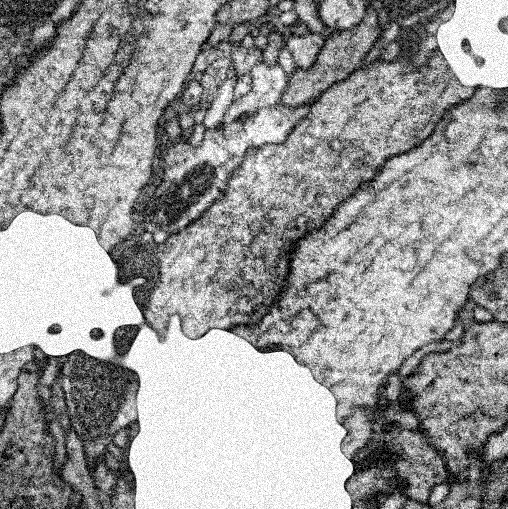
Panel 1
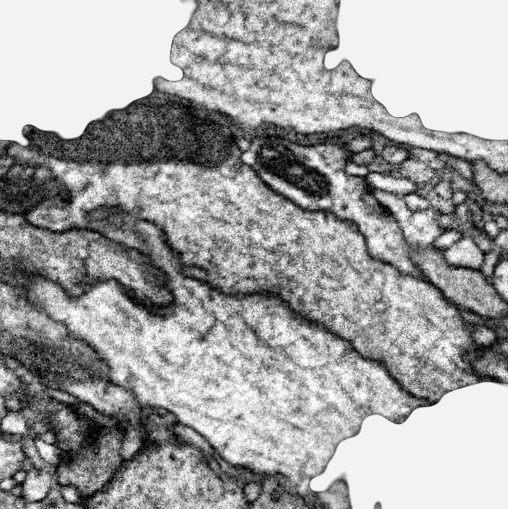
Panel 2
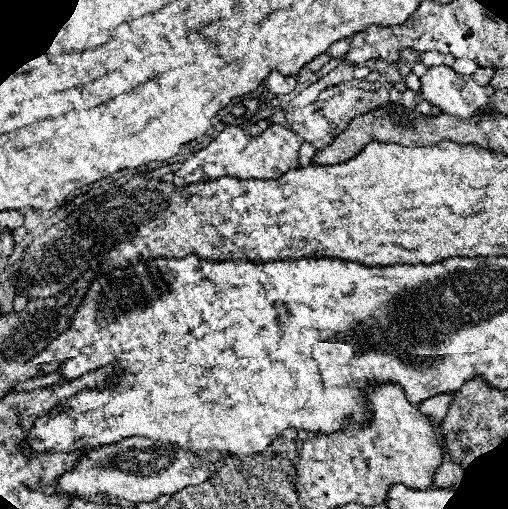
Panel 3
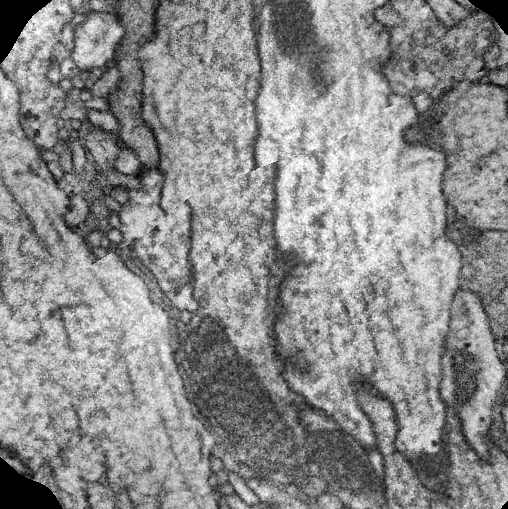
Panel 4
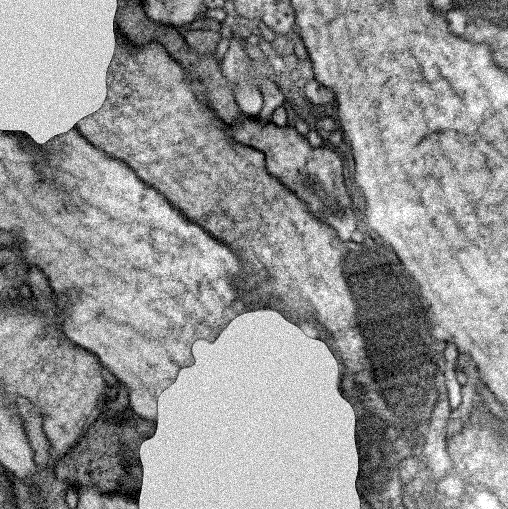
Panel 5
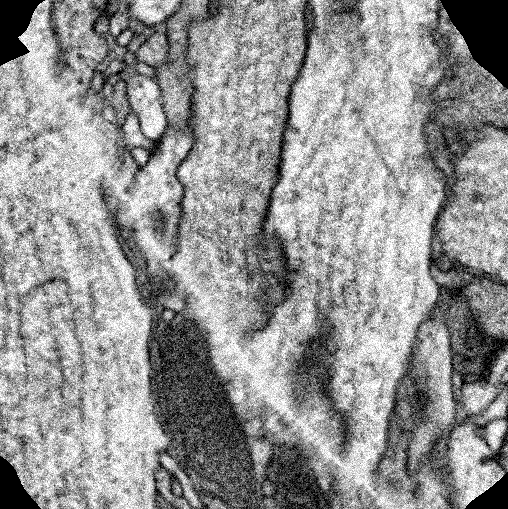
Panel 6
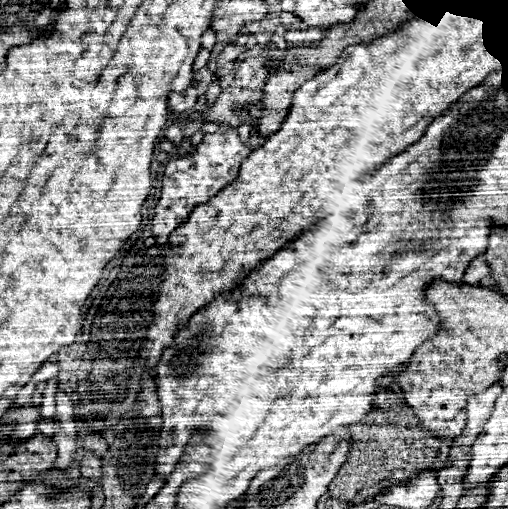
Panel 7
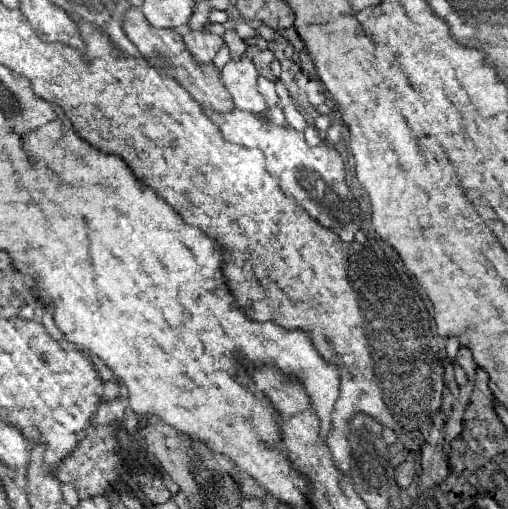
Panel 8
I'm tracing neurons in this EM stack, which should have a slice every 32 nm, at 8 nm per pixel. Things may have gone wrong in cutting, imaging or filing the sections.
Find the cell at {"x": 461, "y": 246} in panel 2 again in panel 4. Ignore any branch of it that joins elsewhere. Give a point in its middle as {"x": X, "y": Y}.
{"x": 101, "y": 88}

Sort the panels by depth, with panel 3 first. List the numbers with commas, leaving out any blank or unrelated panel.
3, 7, 4, 5, 6, 8, 1, 2

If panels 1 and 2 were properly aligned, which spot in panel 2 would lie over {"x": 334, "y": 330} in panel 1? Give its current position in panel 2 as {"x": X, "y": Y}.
{"x": 201, "y": 351}

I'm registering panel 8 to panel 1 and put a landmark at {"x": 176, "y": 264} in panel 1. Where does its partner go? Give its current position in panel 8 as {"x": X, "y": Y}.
{"x": 331, "y": 264}

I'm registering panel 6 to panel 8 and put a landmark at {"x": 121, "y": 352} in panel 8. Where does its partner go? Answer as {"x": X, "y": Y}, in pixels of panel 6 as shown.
{"x": 411, "y": 239}

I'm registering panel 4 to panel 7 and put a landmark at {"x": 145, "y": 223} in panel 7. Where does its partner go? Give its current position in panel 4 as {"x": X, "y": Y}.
{"x": 168, "y": 307}

